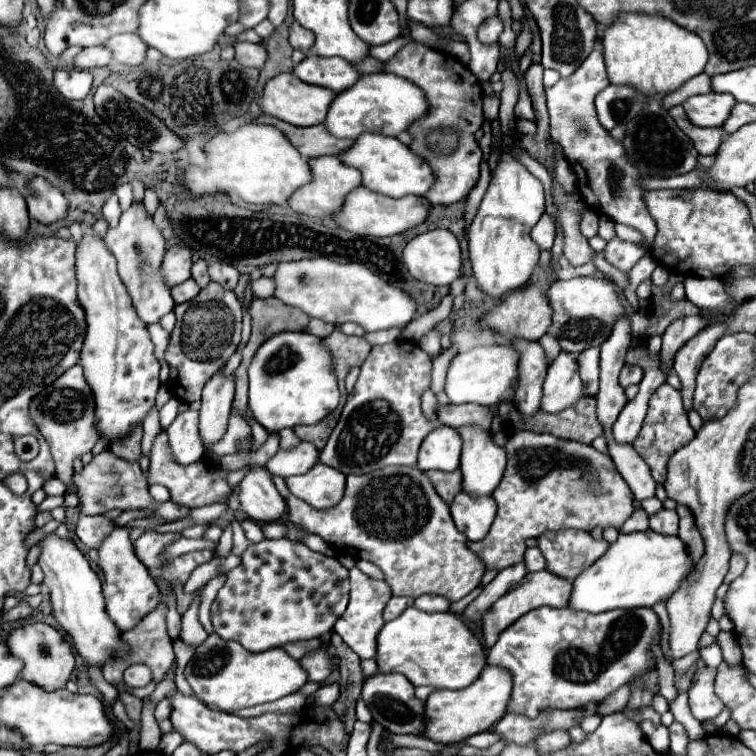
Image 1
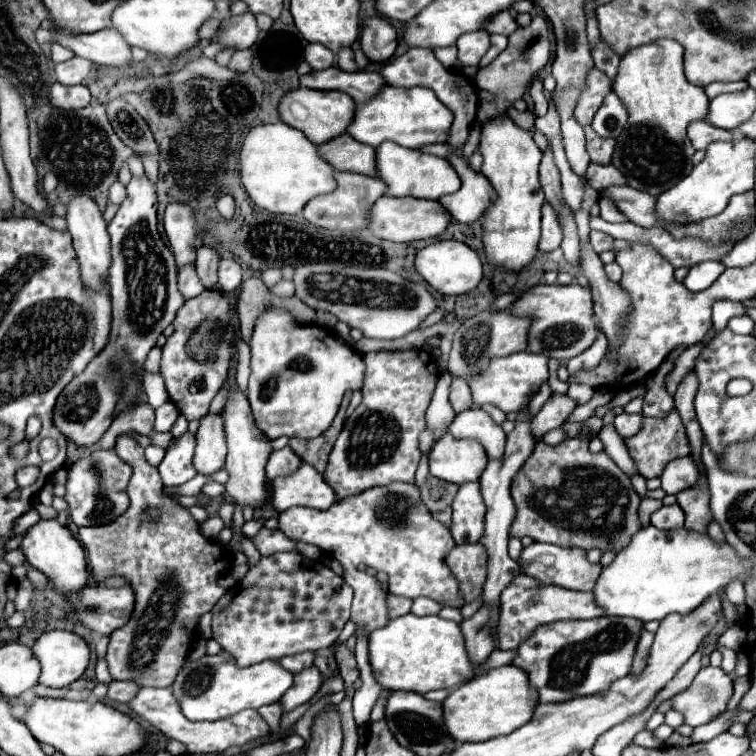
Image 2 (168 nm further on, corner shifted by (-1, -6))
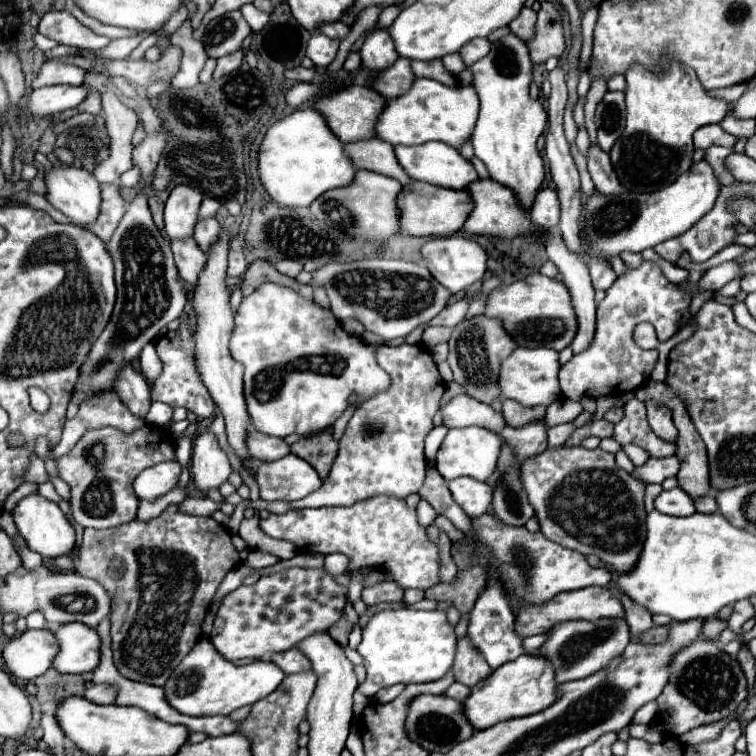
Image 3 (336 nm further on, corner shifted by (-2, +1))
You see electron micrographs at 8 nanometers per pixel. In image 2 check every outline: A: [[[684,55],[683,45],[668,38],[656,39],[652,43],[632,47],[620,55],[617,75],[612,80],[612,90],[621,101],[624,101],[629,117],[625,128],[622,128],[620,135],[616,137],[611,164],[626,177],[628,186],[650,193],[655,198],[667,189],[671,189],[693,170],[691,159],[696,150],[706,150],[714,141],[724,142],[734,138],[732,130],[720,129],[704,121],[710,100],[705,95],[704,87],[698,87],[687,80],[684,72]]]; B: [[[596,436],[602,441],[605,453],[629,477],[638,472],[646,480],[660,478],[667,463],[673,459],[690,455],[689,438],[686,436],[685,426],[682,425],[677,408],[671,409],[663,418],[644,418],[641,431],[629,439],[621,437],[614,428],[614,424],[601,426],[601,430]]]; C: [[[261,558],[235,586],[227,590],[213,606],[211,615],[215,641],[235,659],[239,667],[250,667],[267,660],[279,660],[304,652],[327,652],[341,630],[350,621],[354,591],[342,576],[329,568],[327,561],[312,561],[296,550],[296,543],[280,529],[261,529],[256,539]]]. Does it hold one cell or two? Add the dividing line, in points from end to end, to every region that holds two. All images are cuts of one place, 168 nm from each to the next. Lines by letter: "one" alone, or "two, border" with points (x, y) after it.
A: two, border (703, 120), (693, 120), (685, 130), (686, 137), (695, 150)
B: two, border (626, 439), (624, 441), (625, 447), (638, 471)
C: two, border (296, 551), (277, 551), (271, 555), (261, 556)

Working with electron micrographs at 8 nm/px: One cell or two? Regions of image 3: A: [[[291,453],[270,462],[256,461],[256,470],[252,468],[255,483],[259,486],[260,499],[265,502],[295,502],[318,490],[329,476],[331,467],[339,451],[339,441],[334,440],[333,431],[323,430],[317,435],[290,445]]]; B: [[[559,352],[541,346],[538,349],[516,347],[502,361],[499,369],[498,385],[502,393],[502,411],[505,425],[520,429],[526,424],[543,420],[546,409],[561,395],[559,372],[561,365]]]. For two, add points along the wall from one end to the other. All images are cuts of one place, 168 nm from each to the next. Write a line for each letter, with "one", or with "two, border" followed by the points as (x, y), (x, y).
A: two, border (291, 453), (295, 453), (307, 461), (323, 480)
B: two, border (502, 400), (504, 398), (511, 398), (527, 406), (544, 405), (546, 407)

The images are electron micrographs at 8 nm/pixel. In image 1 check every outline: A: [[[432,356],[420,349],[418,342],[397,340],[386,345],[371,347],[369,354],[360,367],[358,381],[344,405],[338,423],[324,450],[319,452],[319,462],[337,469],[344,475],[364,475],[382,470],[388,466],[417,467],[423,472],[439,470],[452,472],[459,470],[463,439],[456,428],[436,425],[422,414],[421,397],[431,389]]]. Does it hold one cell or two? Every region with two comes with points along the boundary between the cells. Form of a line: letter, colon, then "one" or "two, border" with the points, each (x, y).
A: two, border (436, 425), (421, 441), (416, 457), (417, 466)

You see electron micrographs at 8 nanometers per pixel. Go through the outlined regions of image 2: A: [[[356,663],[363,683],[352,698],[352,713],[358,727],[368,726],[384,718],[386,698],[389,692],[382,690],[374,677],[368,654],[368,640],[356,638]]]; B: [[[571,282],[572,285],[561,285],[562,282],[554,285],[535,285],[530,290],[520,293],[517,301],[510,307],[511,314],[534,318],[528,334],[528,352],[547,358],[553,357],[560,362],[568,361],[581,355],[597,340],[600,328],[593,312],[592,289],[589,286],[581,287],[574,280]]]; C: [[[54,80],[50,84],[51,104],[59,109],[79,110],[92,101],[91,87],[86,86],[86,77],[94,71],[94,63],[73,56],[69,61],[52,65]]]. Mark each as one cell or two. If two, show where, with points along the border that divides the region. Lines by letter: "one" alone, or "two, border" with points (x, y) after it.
A: two, border (382, 690), (372, 706), (369, 715), (370, 721)
B: one
C: two, border (54, 80), (65, 85), (83, 84)

